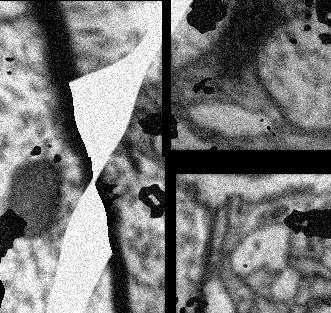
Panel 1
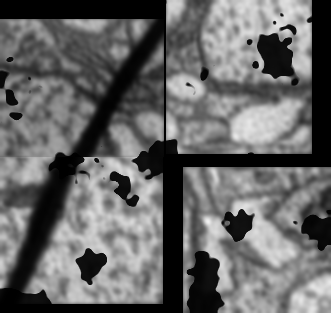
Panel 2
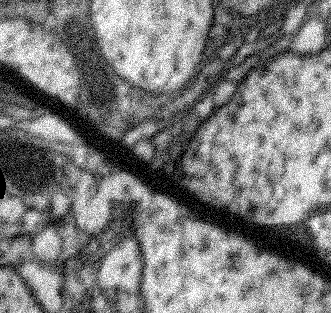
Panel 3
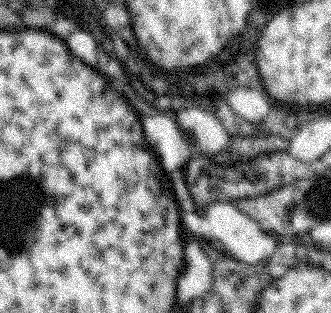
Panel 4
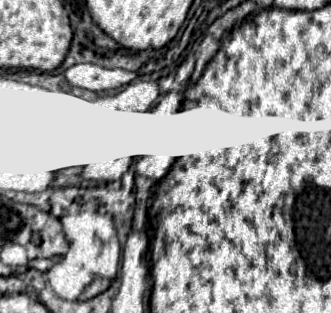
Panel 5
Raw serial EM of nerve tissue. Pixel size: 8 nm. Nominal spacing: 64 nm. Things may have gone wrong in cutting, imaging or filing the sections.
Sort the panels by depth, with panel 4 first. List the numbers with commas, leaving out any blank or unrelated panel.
4, 2, 5, 1, 3

